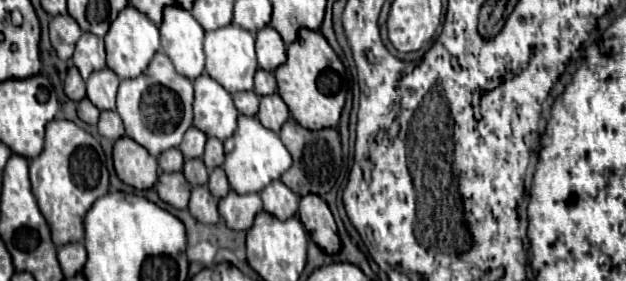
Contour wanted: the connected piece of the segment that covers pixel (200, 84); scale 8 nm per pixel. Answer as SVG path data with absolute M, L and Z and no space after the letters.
M205 72L195 78L193 86L195 86L193 126L197 126L207 136L215 136L219 140L227 140L229 136L233 136L239 112L233 104L231 94Z

